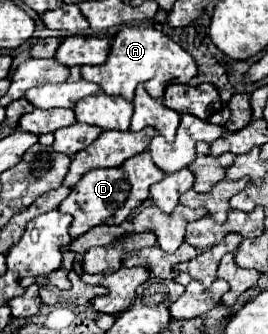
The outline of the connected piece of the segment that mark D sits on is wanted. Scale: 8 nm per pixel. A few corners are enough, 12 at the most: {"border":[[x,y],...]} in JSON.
{"border":[[148,151],[92,169],[60,205],[76,239],[124,223],[164,173]]}

